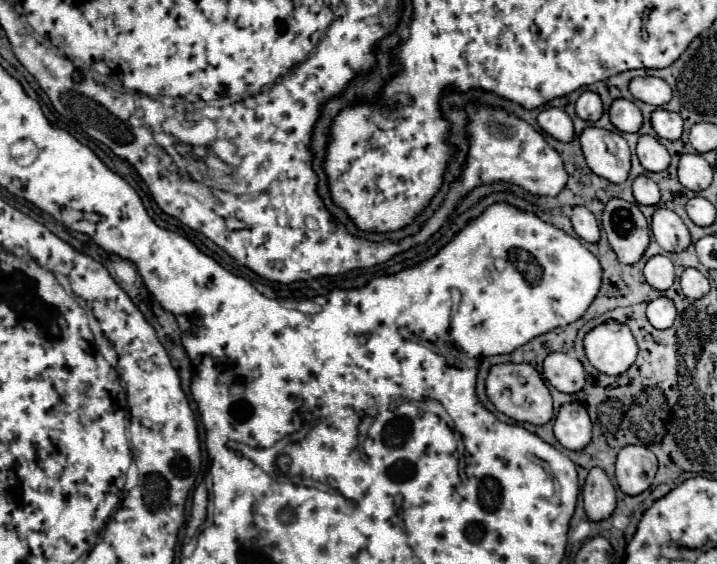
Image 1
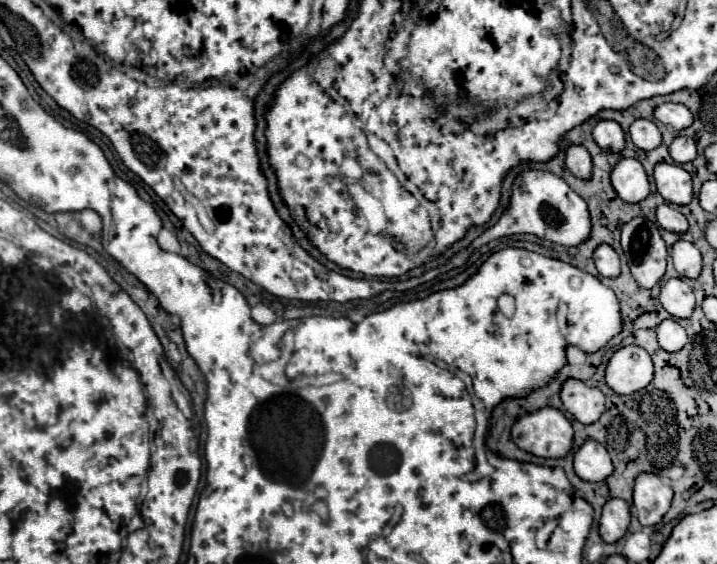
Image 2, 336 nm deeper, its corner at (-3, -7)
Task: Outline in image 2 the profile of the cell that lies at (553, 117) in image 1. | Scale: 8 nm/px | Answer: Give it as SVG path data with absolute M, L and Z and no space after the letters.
M569 145L565 149L565 165L579 179L591 177L591 155L583 145Z

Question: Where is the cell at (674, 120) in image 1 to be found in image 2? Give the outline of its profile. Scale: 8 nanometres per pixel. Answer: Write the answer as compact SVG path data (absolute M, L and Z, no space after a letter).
M677 135L669 145L669 153L671 153L675 163L687 163L687 161L693 161L697 157L697 147L695 147L695 141L691 137Z

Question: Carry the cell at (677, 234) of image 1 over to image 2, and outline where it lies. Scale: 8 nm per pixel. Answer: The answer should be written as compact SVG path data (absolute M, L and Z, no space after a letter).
M685 239L675 241L675 245L671 249L671 259L673 259L675 271L681 277L689 277L689 279L699 277L699 273L701 273L701 253L691 241L685 241Z

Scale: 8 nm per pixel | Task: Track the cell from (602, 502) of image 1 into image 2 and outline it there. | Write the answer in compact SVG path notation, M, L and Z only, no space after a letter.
M609 499L599 519L599 535L605 543L619 541L629 527L629 505L623 499Z

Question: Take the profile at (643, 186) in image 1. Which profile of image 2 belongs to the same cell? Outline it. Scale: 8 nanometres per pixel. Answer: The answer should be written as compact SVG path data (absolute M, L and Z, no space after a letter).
M667 203L659 205L657 211L655 211L655 215L657 215L657 223L659 223L663 229L667 229L667 231L683 233L683 231L687 231L687 227L689 227L687 219L685 219L677 209L673 209L673 207L667 205Z

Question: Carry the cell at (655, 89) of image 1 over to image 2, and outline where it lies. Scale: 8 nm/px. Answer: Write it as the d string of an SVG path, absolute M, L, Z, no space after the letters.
M661 103L655 107L655 119L661 121L663 125L671 125L673 129L685 129L693 123L691 111L683 107L681 103Z

